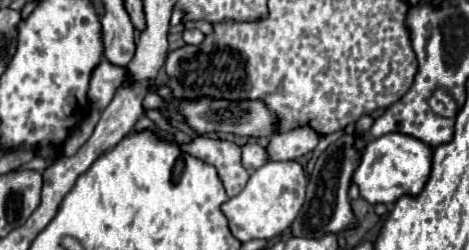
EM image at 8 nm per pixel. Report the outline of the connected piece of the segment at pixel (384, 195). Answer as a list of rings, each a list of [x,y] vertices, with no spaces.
[[[388,133],[378,139],[372,139],[366,145],[362,161],[352,177],[360,187],[360,195],[368,203],[394,203],[402,195],[418,195],[430,175],[432,149],[416,137],[404,133]]]

